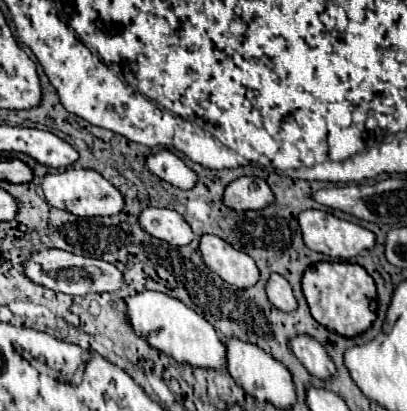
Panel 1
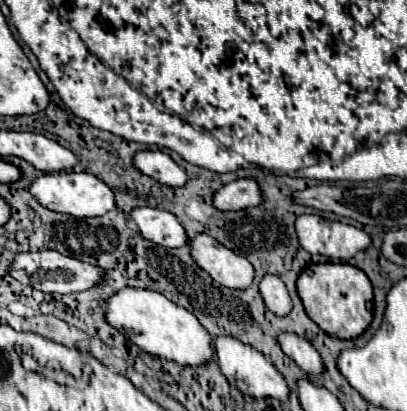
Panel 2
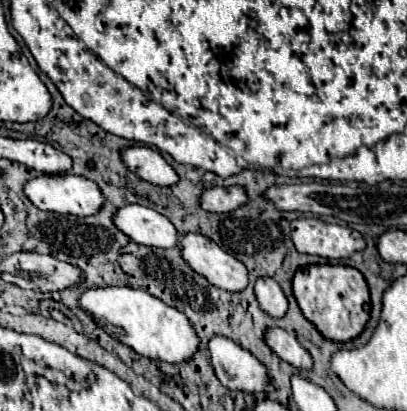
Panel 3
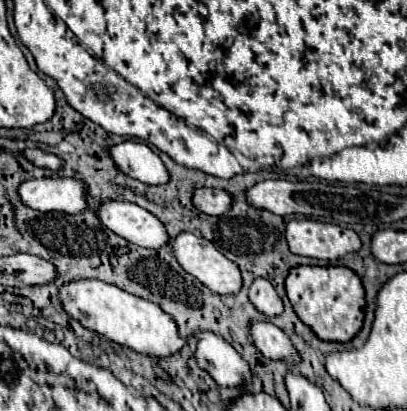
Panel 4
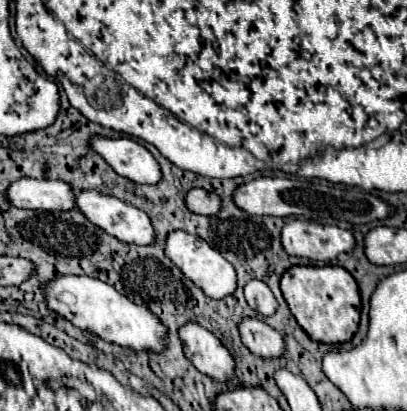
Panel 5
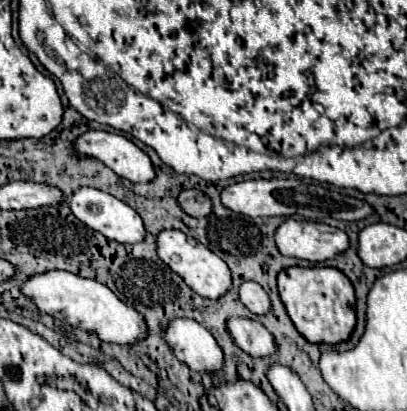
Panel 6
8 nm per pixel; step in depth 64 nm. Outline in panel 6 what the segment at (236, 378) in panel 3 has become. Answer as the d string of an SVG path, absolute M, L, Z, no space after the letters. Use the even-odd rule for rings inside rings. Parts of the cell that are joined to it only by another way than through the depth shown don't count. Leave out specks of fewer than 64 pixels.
M174 318L164 324L162 332L174 356L196 372L218 372L222 366L222 350L214 336L196 320Z

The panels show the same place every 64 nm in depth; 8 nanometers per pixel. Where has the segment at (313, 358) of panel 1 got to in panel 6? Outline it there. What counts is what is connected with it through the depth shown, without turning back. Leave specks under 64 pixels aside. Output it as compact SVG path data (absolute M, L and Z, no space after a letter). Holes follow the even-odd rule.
M228 318L226 330L230 332L234 344L250 356L270 356L276 348L272 334L254 320L248 318Z

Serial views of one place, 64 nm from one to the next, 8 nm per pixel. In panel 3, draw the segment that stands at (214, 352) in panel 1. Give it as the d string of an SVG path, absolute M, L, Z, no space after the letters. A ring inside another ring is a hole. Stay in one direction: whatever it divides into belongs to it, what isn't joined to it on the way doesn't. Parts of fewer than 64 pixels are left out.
M92 286L80 294L78 308L92 316L100 328L106 328L112 338L146 358L182 362L190 360L198 348L198 336L188 318L144 290L132 290L126 286Z

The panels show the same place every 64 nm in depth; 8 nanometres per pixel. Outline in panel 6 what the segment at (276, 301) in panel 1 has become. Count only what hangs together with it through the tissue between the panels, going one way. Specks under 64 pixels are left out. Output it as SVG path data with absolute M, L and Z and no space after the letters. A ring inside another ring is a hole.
M244 282L238 290L240 302L254 314L266 314L270 310L270 298L256 282Z

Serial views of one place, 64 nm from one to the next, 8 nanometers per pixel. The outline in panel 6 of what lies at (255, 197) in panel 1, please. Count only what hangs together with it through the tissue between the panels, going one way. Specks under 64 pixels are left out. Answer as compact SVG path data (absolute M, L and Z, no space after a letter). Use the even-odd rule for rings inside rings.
M182 190L178 196L178 204L180 208L188 214L188 216L208 216L210 214L210 198L206 198L200 190Z

